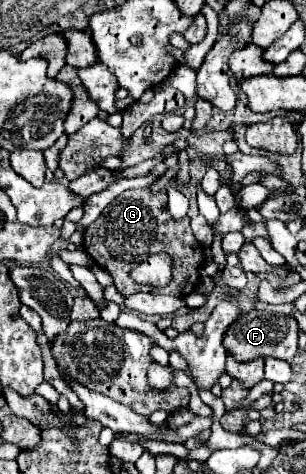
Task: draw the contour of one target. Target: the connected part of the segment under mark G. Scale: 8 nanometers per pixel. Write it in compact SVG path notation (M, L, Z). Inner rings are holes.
M137 188L127 190L121 196L117 196L103 212L101 216L87 226L83 234L83 250L113 276L113 284L119 294L125 298L135 292L153 292L153 294L171 294L171 296L189 296L199 286L201 268L205 266L205 252L203 246L195 240L191 228L185 228L189 224L189 218L175 220L167 208L167 192L161 190L157 194L151 194L149 188ZM167 252L173 260L173 278L165 288L147 288L133 278L129 278L129 272L143 262L143 258L149 258L151 254Z

